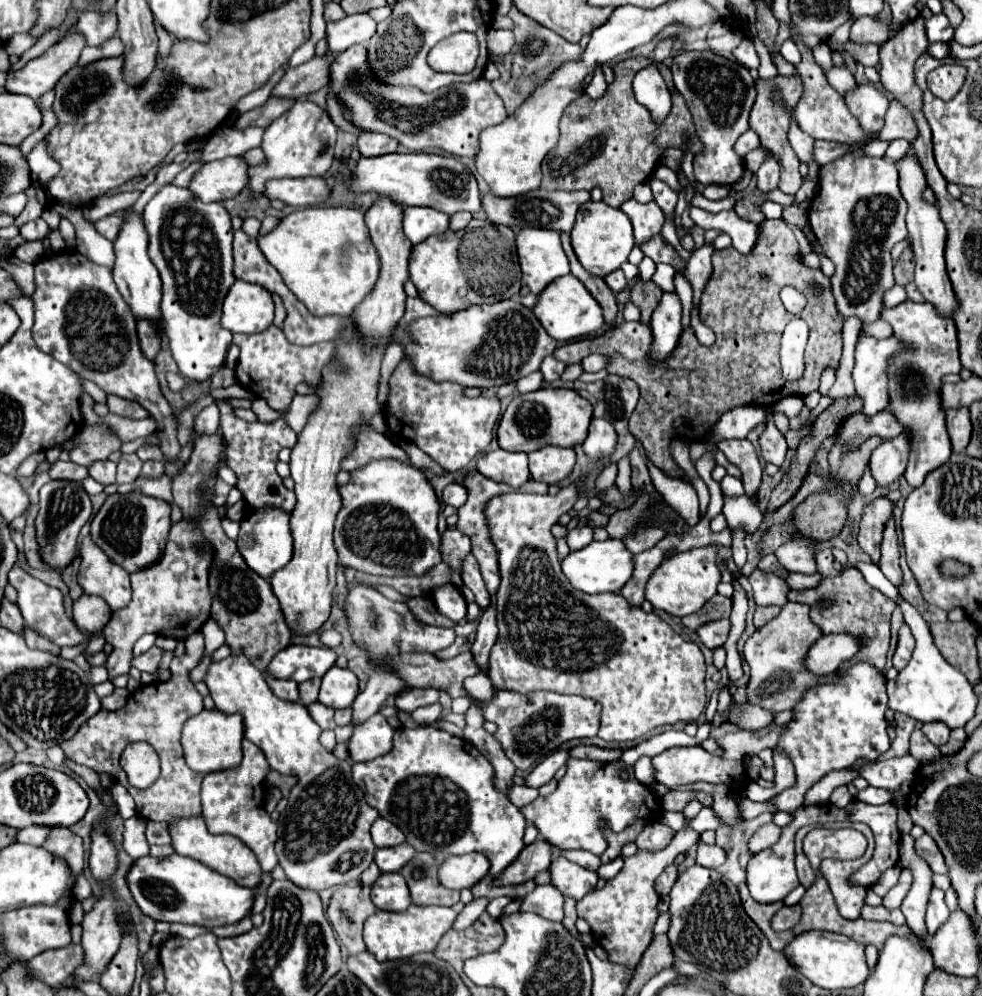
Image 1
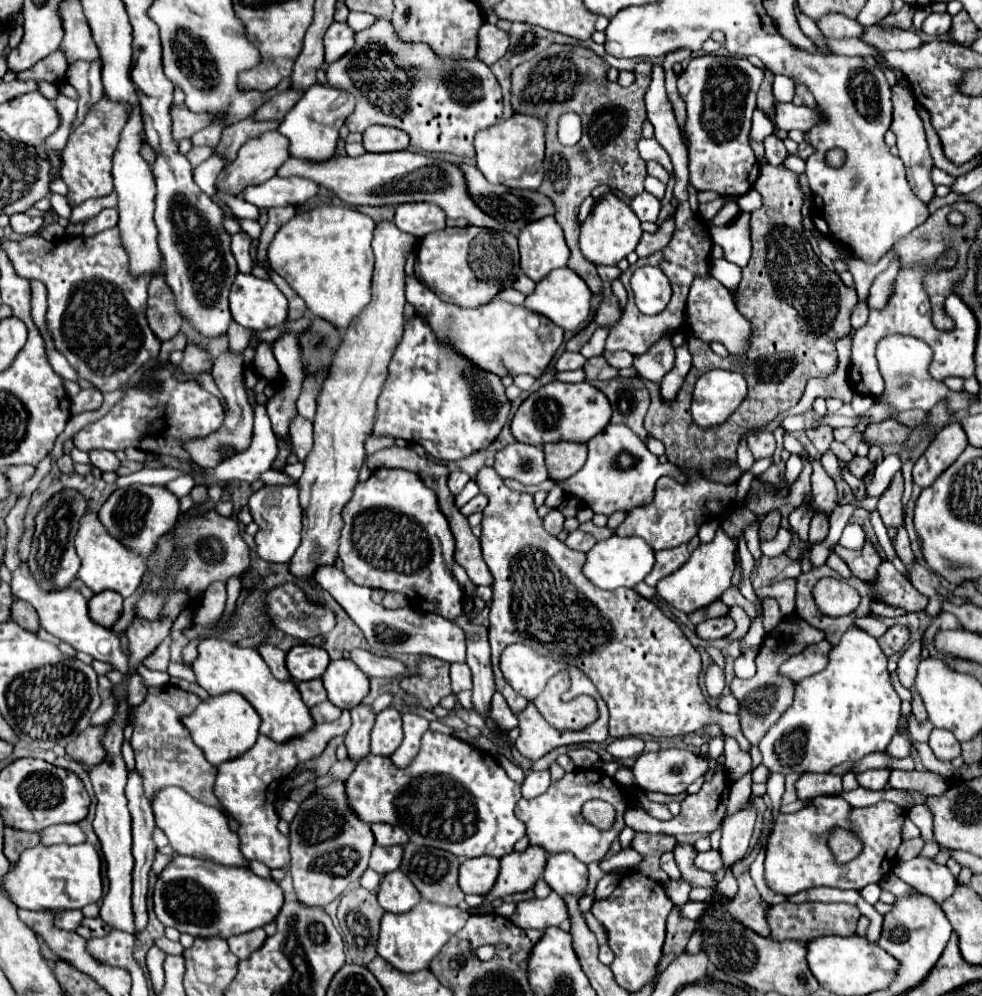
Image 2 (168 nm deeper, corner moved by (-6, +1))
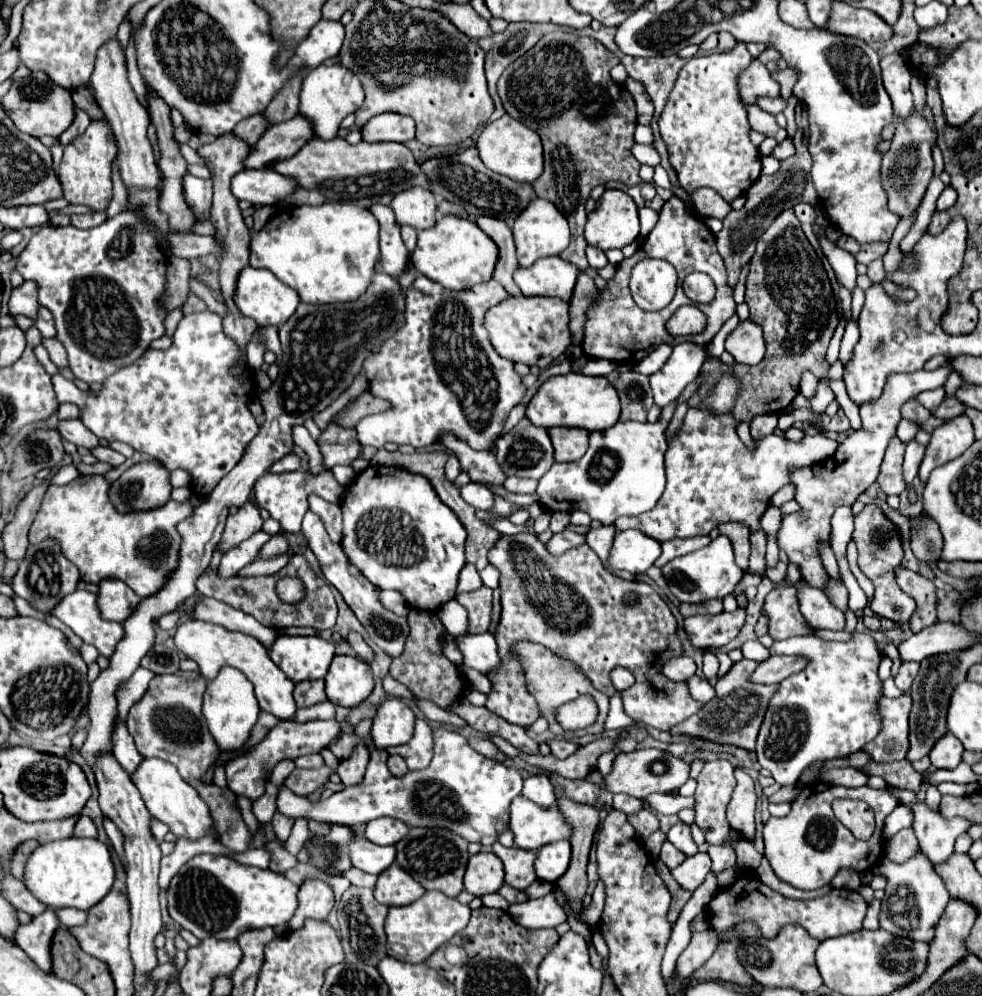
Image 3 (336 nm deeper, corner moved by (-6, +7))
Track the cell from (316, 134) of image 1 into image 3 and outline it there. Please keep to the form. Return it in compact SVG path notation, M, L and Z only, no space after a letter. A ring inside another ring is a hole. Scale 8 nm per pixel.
M320 64L320 66L312 68L308 72L308 76L304 78L298 114L304 116L306 120L310 120L314 138L330 140L330 138L336 138L340 122L348 114L352 114L358 106L362 106L362 102L364 102L364 90L362 90L362 84L356 74L352 74L348 68L338 66L338 64L336 66Z

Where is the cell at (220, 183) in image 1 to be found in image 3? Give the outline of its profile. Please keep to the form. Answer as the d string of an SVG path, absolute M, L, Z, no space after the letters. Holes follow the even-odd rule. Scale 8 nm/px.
M294 116L288 122L274 124L274 128L268 128L260 136L258 144L252 146L244 160L244 168L258 170L274 164L276 160L286 160L294 156L310 138L310 122L302 116Z

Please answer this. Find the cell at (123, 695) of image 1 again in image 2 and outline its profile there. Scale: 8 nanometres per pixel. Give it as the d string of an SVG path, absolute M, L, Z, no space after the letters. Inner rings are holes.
M110 695L102 700L101 706L92 715L91 724L93 726L98 726L109 722L114 712L116 712L116 700L114 696Z

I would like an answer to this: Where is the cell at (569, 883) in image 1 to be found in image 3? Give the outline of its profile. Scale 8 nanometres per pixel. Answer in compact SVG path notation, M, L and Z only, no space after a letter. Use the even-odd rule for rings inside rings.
M560 840L554 844L542 846L538 850L538 858L534 864L538 878L550 884L554 884L558 876L566 872L568 866L570 866L570 842L568 840Z

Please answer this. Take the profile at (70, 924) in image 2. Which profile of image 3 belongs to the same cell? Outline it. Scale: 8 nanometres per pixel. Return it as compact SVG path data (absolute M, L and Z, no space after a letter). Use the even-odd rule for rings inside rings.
M52 908L42 912L40 916L32 918L30 924L20 924L16 932L18 946L42 968L46 974L52 974L52 958L50 958L50 946L54 932L60 928L60 920Z

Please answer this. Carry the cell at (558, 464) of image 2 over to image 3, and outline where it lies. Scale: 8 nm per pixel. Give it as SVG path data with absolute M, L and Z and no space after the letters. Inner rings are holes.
M550 428L550 440L554 444L556 462L574 462L586 454L588 432L580 428Z

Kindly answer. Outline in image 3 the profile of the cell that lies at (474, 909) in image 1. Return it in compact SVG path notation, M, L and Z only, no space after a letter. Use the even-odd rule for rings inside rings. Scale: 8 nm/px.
M500 842L492 846L492 852L504 862L504 872L506 872L506 884L516 888L516 890L526 890L534 880L534 860L536 852L534 850L524 850L524 848L506 848Z

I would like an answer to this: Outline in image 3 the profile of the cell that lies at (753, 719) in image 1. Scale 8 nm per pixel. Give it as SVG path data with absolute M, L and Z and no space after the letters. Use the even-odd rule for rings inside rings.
M692 676L688 680L688 688L690 688L690 692L694 692L694 698L698 698L700 702L708 702L710 698L716 696L714 686L710 682L706 682L704 678L698 678L698 676Z

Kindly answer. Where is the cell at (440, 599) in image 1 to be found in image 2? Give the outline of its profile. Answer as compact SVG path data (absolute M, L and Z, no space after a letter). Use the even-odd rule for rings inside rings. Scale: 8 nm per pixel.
M390 468L376 470L366 482L358 482L354 486L350 502L342 508L342 520L344 526L340 532L338 554L342 558L342 570L350 580L354 580L360 586L384 592L400 592L410 600L410 606L414 610L432 612L444 616L446 620L452 620L458 614L462 614L464 592L452 574L454 536L446 516L438 508L436 494L422 486L418 474Z

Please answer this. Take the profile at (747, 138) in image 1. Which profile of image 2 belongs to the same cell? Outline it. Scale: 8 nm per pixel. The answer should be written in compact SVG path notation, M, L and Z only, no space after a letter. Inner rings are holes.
M756 108L754 110L754 118L752 118L752 132L750 132L750 136L754 138L754 140L758 140L758 142L762 142L768 134L772 134L774 132L774 124L772 124L772 118L766 114L766 112L762 112L760 108Z

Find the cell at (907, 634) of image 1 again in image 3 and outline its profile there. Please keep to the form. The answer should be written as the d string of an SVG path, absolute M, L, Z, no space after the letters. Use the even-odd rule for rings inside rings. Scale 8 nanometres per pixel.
M906 662L906 664L900 664L898 674L894 676L896 686L898 686L900 690L908 692L908 690L910 690L910 686L912 686L912 682L914 682L914 676L918 674L918 668L920 668L920 664L918 664L918 662Z

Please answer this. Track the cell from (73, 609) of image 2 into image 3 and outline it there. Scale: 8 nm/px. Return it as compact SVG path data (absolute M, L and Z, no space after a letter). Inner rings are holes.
M74 590L64 596L50 614L70 626L86 644L96 646L106 658L112 656L116 642L122 638L122 624L102 620L96 606L96 594L86 590Z

